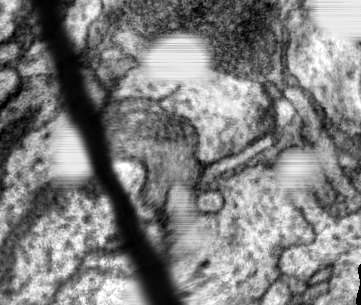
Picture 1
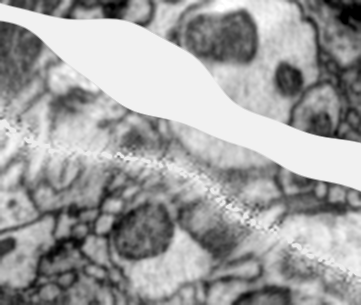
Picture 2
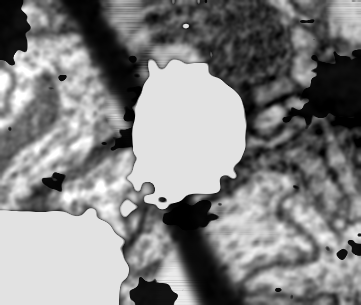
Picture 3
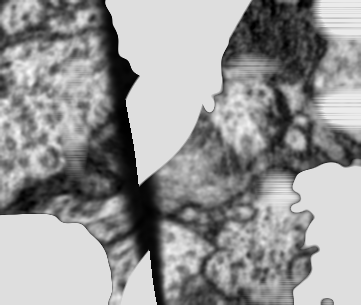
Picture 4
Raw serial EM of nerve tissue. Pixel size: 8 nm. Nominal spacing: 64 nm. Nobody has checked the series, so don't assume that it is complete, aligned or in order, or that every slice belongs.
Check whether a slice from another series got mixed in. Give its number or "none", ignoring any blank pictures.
2

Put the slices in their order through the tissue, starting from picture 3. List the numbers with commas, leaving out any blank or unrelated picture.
3, 1, 4

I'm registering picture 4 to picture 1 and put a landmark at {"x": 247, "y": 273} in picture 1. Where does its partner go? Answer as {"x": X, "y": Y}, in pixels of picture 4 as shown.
{"x": 259, "y": 268}

